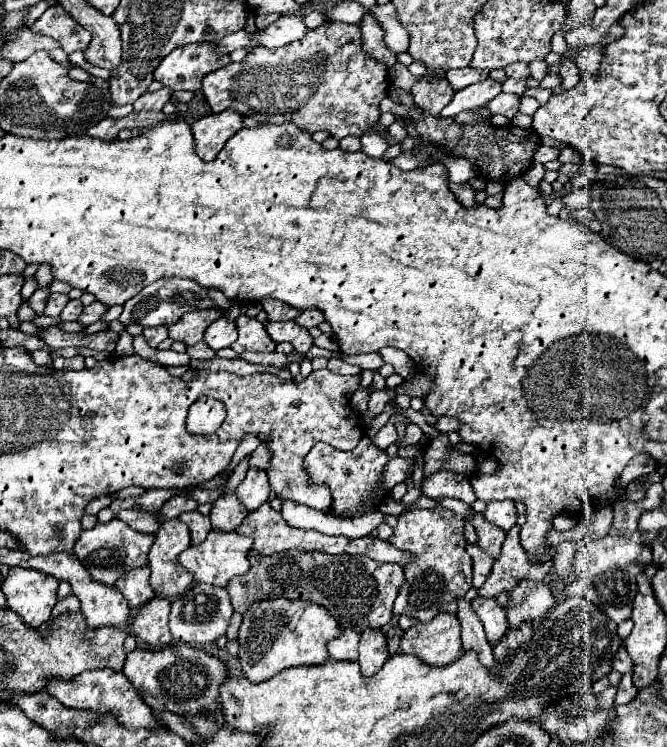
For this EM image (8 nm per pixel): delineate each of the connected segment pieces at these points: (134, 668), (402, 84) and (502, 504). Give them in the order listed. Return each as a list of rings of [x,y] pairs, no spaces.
[[[166,646],[156,652],[134,650],[126,656],[122,672],[130,680],[130,684],[138,690],[140,698],[146,700],[146,704],[152,710],[170,710],[174,714],[200,712],[202,708],[218,708],[218,684],[226,678],[226,666],[218,658],[214,658],[202,650],[196,650],[192,646]]]
[[[396,64],[396,66],[390,70],[390,80],[392,80],[392,84],[398,86],[398,88],[402,88],[404,92],[410,92],[410,88],[412,88],[416,82],[420,82],[422,78],[424,78],[424,76],[412,76],[404,64]]]
[[[494,500],[494,502],[488,502],[484,518],[490,524],[496,524],[504,532],[508,532],[516,524],[518,512],[516,512],[516,506],[512,500]]]

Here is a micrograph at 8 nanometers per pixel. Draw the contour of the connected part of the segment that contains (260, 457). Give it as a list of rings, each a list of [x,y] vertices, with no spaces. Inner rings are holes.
[[[260,444],[256,450],[251,454],[249,465],[251,467],[257,467],[263,470],[268,469],[270,465],[270,458],[272,453],[264,446]]]

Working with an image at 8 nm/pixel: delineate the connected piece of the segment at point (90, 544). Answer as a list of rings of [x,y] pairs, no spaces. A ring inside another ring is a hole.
[[[114,518],[114,520],[106,522],[106,524],[96,524],[92,530],[82,530],[80,538],[76,540],[74,554],[86,566],[92,580],[96,580],[100,584],[106,584],[106,586],[114,586],[128,570],[134,570],[138,566],[148,564],[150,546],[152,546],[152,534],[142,534],[138,530],[132,530],[126,522]],[[128,544],[140,548],[140,554],[120,554],[120,552],[126,552]]]

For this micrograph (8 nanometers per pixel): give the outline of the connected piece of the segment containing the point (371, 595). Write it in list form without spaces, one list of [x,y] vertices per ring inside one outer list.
[[[250,552],[250,570],[244,576],[230,580],[228,594],[234,612],[244,614],[254,602],[284,596],[324,606],[340,624],[364,632],[366,628],[380,630],[392,620],[392,604],[400,586],[406,582],[404,568],[398,564],[382,564],[366,556],[330,556],[322,552],[278,552],[270,556]]]

